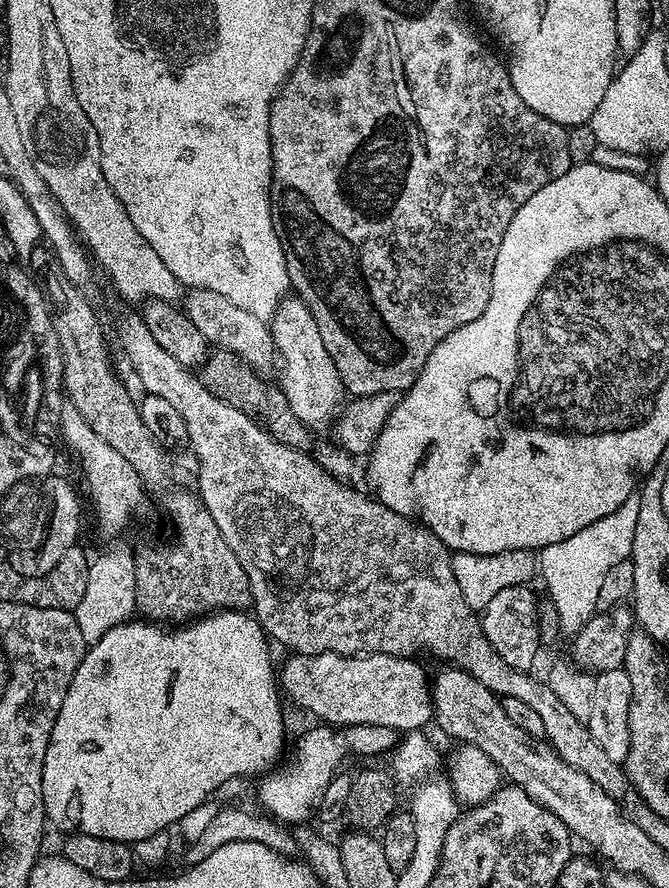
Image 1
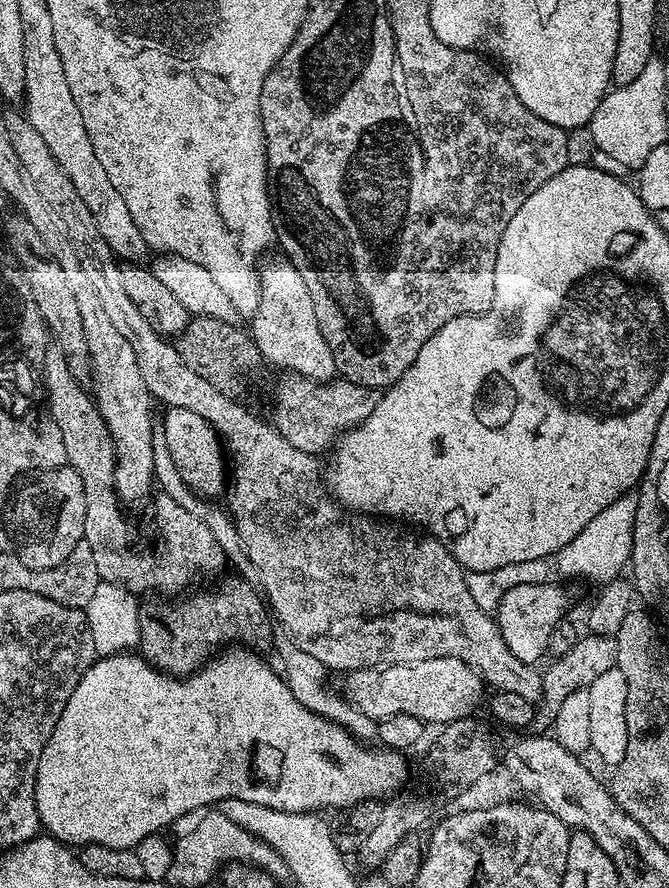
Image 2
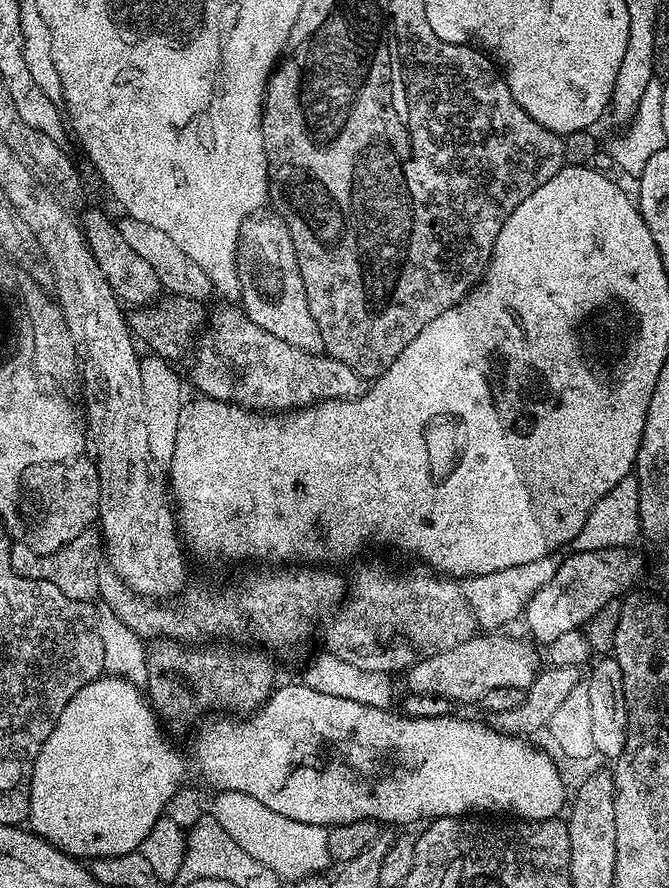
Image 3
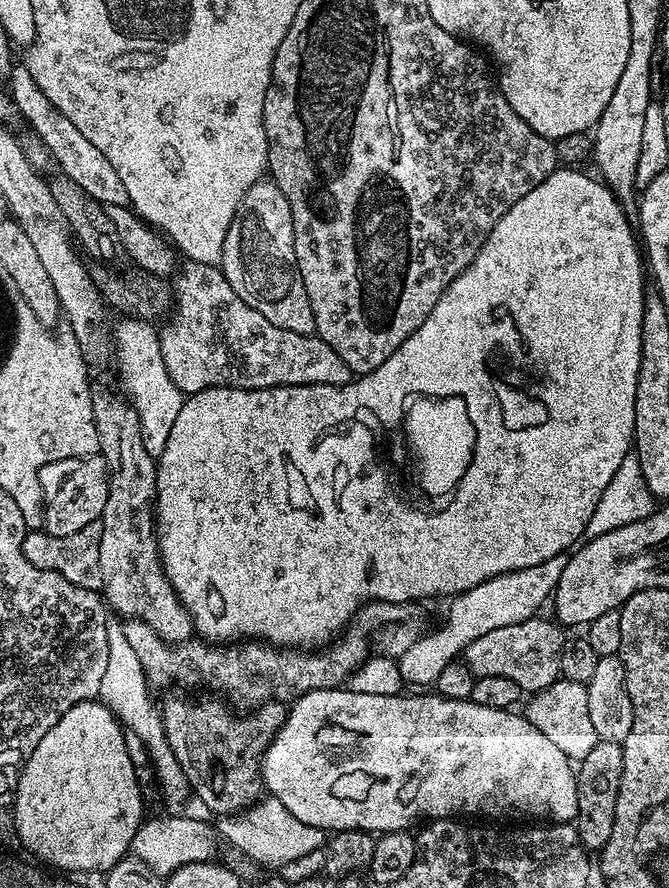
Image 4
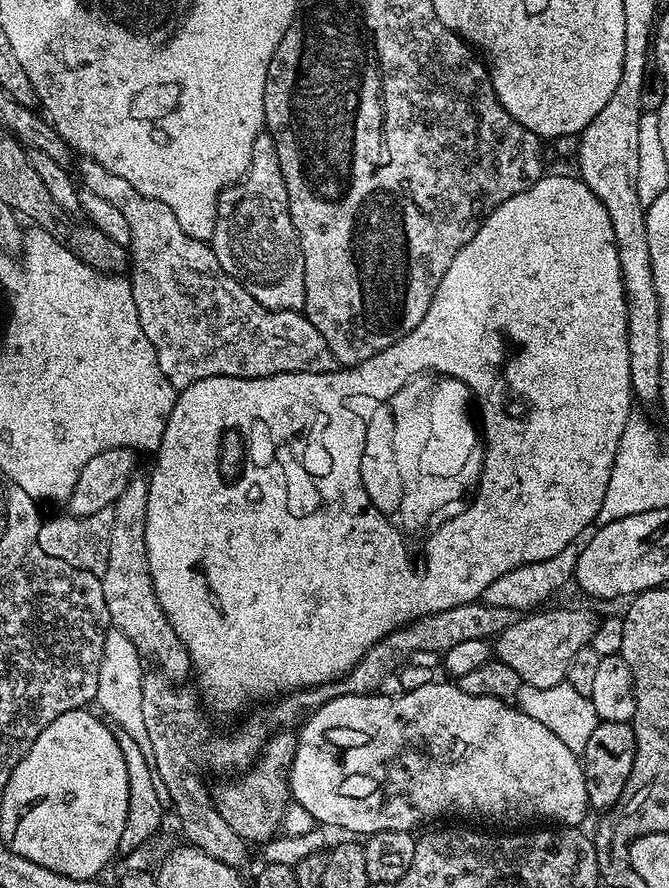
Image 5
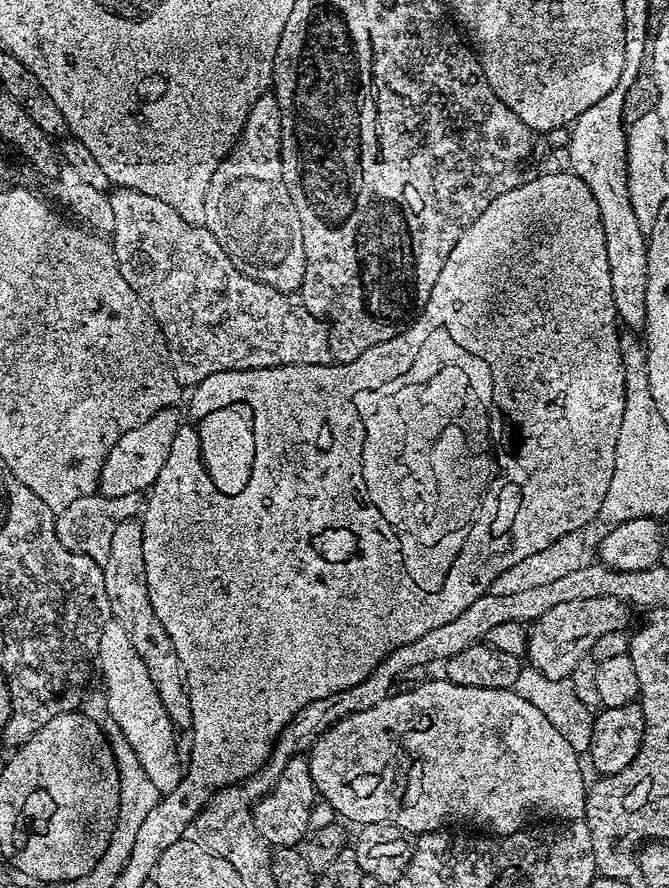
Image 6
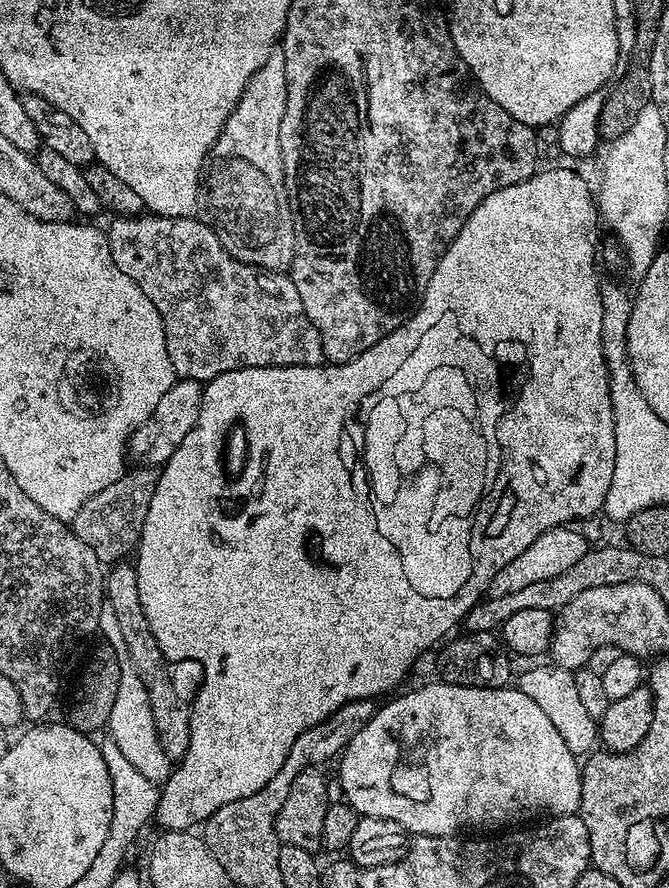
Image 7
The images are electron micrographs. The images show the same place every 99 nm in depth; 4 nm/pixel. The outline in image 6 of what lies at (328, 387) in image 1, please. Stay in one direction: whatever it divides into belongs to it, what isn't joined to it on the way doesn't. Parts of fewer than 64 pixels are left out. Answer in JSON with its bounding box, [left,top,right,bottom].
[203,94,306,294]

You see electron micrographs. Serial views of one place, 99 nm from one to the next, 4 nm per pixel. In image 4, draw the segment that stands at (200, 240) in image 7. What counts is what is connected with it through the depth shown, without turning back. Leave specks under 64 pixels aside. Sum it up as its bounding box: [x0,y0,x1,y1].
[6,63,354,394]

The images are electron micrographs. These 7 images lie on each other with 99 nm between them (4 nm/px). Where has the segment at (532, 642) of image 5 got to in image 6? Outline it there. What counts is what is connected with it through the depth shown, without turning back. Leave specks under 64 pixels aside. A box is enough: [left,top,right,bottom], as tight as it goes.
[527,596,630,681]

